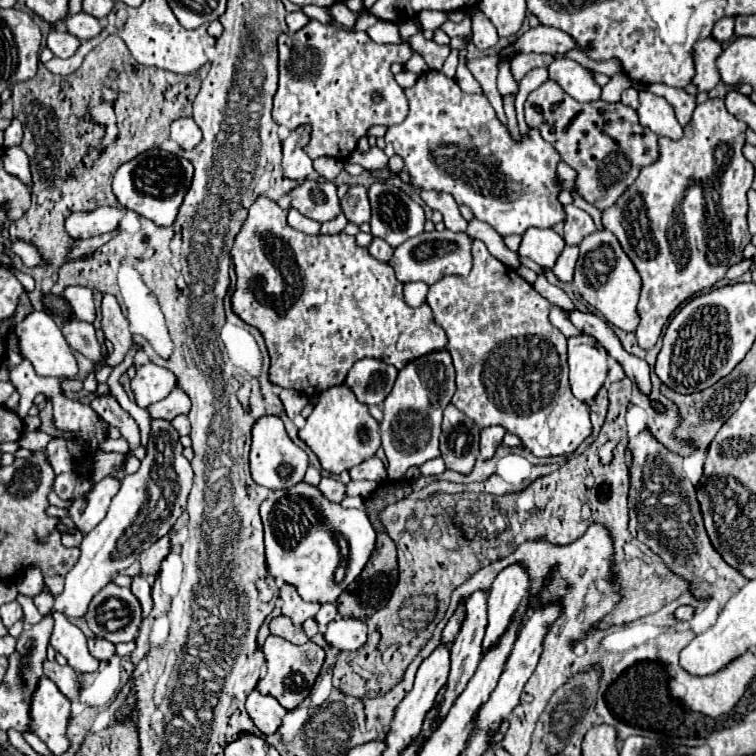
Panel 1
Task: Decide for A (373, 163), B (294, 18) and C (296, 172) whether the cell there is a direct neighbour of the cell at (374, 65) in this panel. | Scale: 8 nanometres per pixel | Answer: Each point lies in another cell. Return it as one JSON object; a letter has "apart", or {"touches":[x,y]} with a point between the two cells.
{"A":{"touches":[350,153]},"B":{"touches":[299,29]},"C":{"touches":[309,137]}}

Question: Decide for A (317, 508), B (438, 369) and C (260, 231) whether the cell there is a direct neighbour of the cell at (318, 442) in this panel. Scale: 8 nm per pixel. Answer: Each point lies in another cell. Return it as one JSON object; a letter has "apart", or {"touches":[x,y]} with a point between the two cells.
{"A":"apart","B":{"touches":[379,434]},"C":{"touches":[328,389]}}

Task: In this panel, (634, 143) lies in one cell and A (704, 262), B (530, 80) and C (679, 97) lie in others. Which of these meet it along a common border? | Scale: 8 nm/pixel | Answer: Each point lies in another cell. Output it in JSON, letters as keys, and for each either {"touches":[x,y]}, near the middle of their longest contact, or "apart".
{"A":{"touches":[636,177]},"B":{"touches":[526,100]},"C":"apart"}

